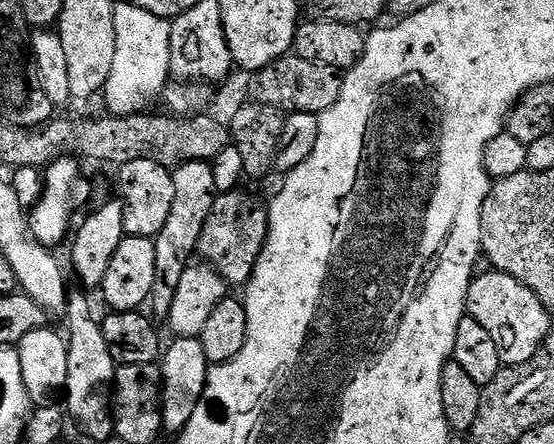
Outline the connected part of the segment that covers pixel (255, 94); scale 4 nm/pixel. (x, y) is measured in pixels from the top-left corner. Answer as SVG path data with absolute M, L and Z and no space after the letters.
M288 53L283 58L265 65L265 69L254 72L250 76L251 84L247 91L250 102L275 107L284 113L300 111L322 115L337 101L343 88L340 72L332 67L317 65L313 61L305 61L294 53Z

